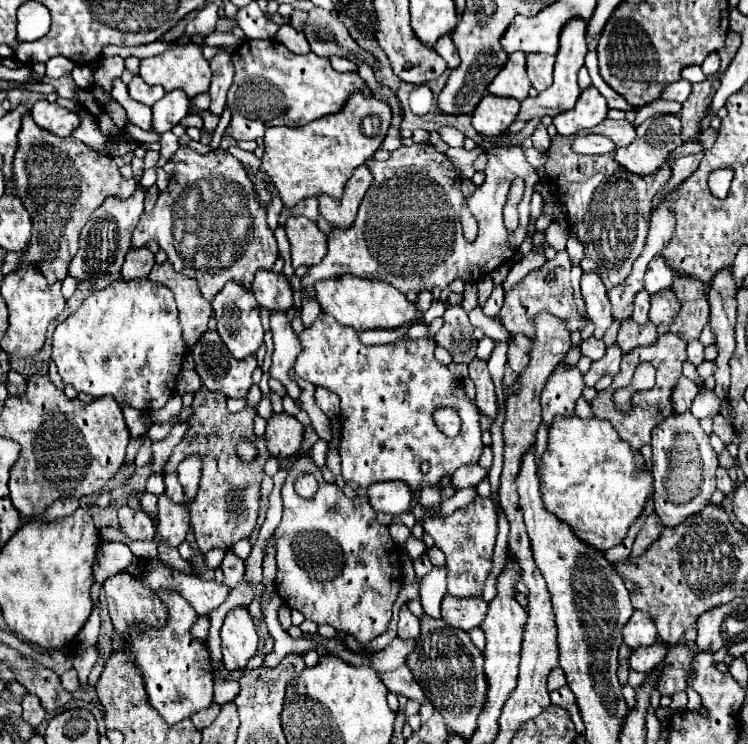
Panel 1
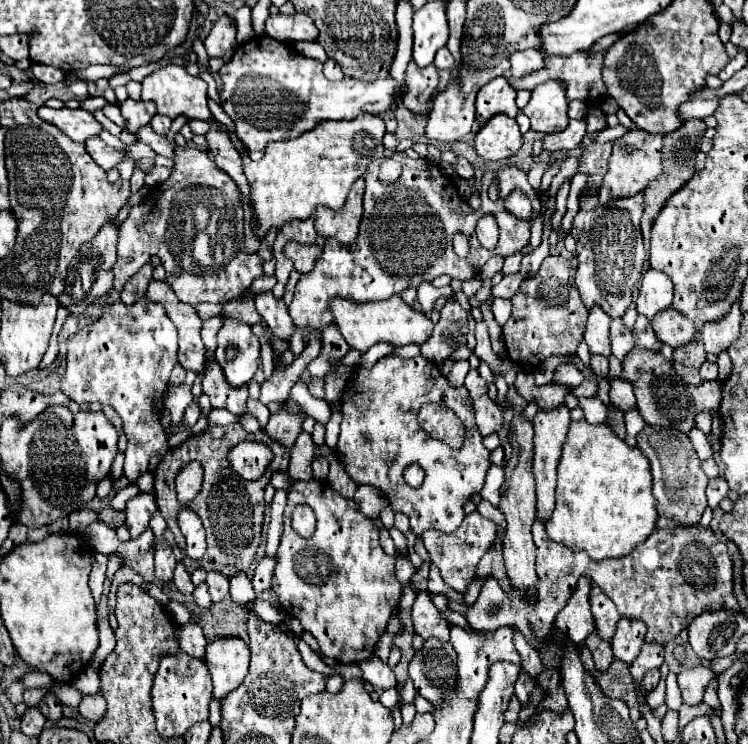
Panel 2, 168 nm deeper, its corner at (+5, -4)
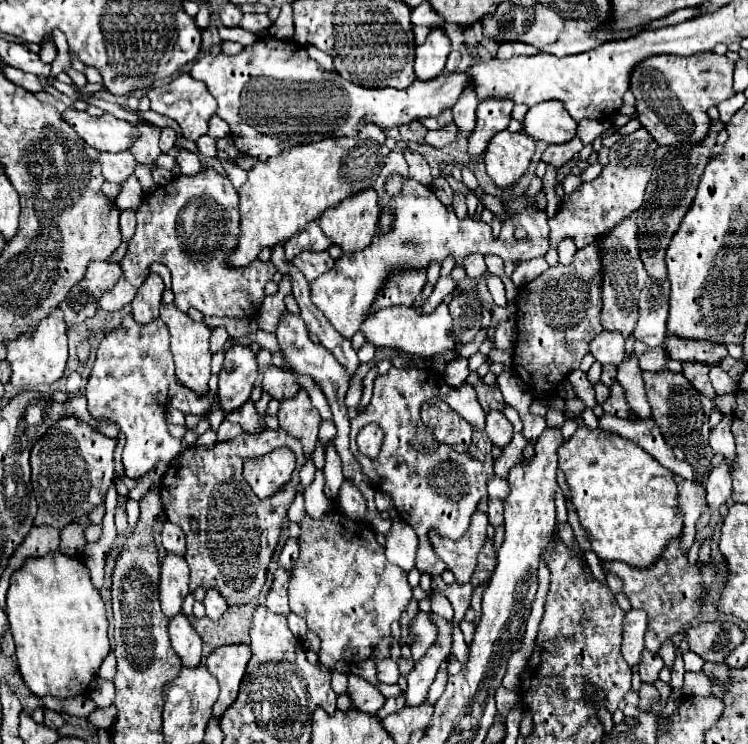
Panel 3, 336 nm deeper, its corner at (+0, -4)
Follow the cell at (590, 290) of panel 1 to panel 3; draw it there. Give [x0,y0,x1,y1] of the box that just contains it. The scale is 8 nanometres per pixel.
[590,330,624,366]

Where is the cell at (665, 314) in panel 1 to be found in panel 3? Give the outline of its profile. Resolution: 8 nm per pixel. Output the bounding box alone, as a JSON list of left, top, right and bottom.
[664,338,728,366]

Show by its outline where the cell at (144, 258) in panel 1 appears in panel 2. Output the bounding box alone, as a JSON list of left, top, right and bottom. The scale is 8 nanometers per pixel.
[121,262,153,304]

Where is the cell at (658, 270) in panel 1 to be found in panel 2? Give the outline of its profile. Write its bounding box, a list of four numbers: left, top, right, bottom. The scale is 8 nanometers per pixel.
[637,268,673,318]

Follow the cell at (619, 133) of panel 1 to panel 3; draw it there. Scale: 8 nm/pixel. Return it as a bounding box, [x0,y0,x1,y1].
[600,218,648,338]

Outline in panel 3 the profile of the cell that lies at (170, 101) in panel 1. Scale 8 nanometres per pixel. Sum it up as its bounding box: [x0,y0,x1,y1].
[160,128,176,152]

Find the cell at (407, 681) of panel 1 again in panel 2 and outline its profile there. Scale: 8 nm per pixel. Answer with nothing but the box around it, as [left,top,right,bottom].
[359,656,397,690]

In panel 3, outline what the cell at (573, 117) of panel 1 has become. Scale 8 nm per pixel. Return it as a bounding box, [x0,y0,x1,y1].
[542,136,582,170]

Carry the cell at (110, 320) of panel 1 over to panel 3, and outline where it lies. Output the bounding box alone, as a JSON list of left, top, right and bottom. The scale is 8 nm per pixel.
[86,316,182,478]

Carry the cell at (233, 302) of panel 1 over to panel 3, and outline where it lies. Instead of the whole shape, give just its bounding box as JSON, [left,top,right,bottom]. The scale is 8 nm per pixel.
[220,346,258,412]

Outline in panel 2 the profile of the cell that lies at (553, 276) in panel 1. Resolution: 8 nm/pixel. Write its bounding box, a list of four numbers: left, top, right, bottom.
[503,256,587,368]

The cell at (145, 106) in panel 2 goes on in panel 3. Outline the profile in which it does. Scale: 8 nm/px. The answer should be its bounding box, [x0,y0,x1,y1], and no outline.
[130,124,160,168]

